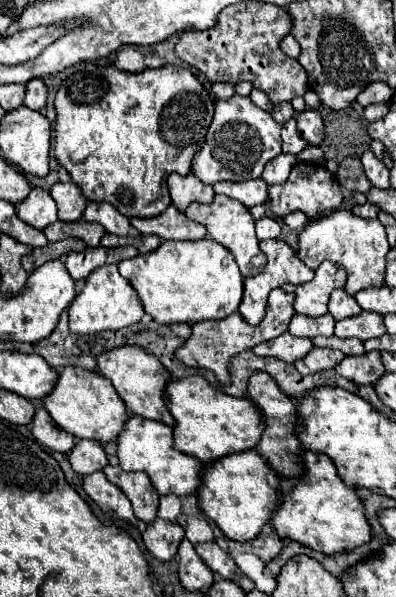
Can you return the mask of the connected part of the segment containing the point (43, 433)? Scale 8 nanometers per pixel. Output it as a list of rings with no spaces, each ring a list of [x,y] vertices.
[[[40,406],[34,414],[32,434],[40,444],[48,446],[50,450],[64,452],[64,454],[68,454],[76,444],[76,438],[70,432],[66,432],[62,428],[56,428],[56,424],[50,420],[50,414],[44,406]]]

